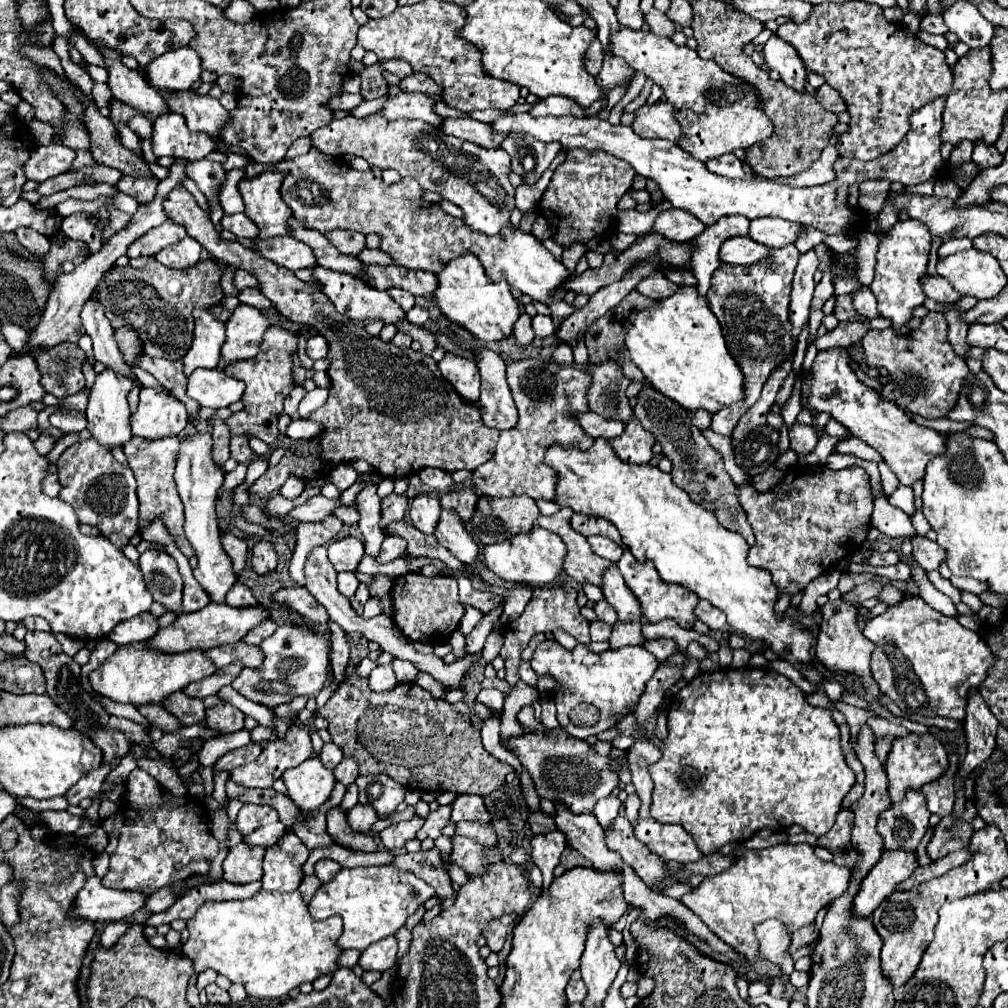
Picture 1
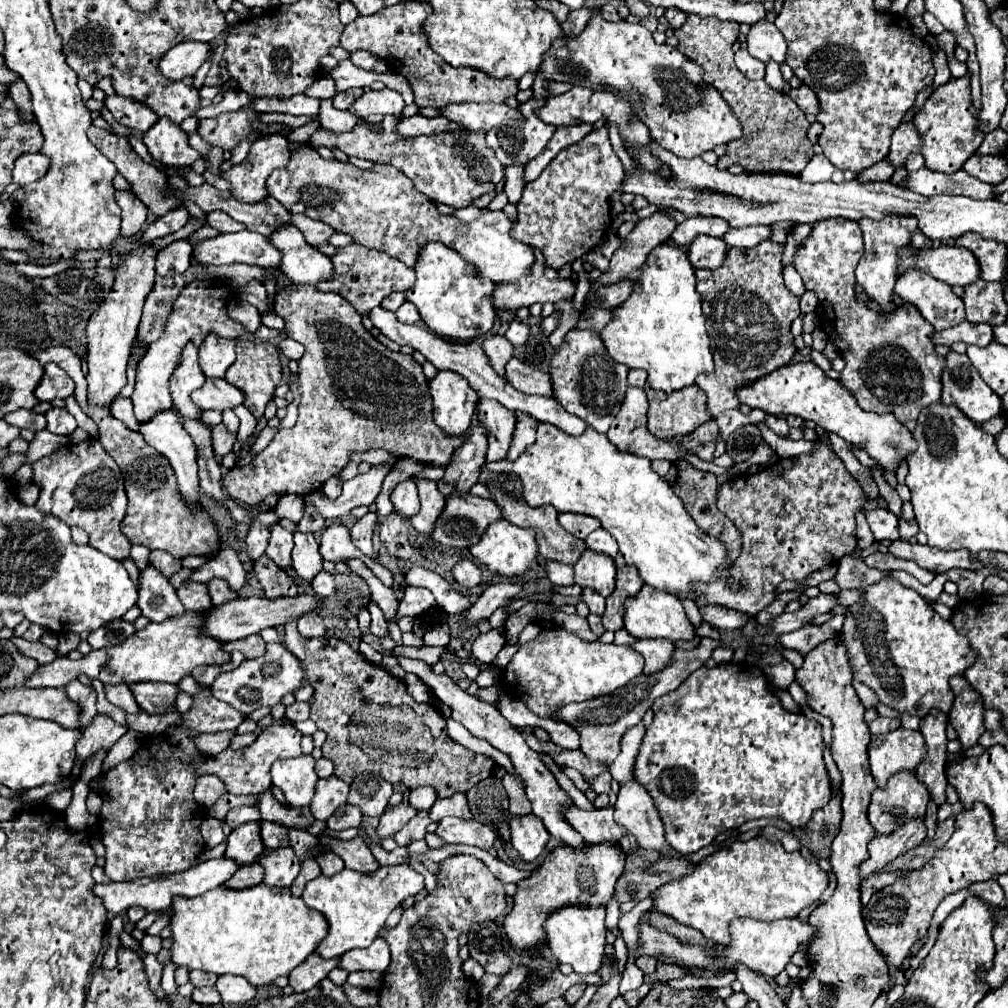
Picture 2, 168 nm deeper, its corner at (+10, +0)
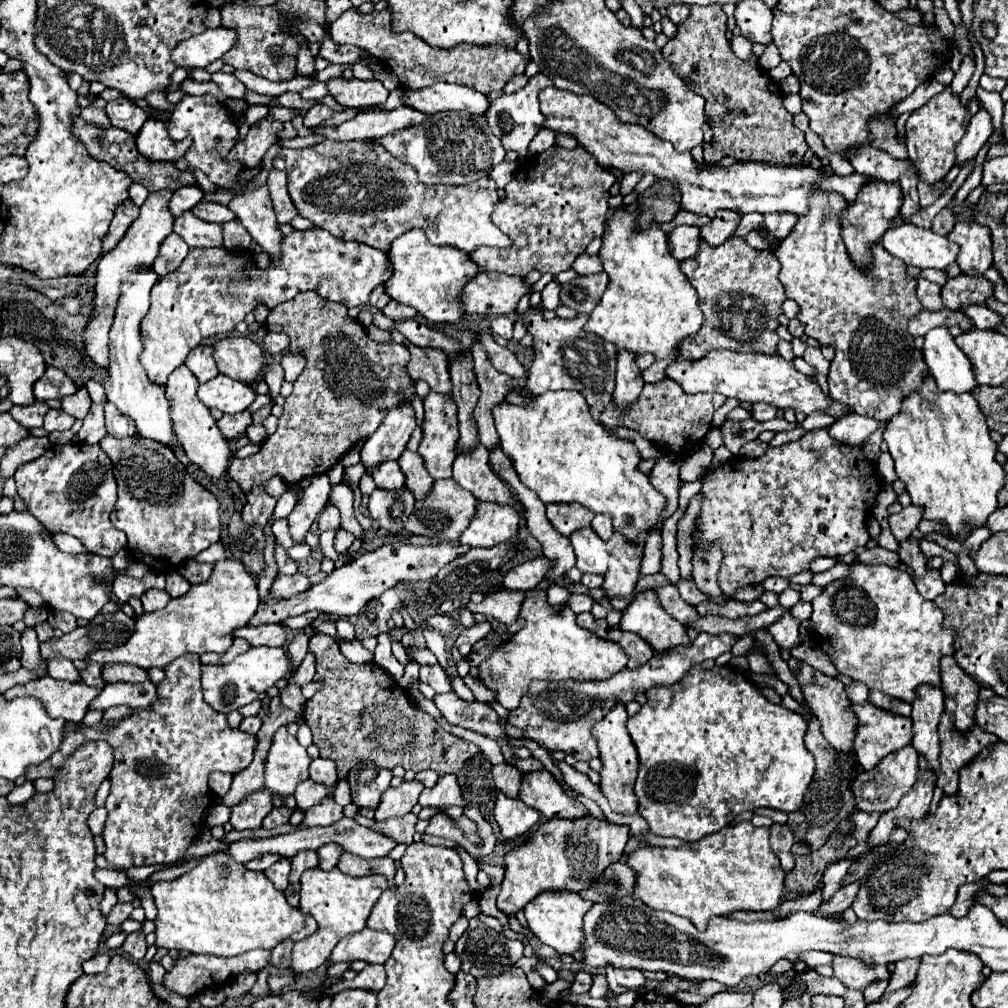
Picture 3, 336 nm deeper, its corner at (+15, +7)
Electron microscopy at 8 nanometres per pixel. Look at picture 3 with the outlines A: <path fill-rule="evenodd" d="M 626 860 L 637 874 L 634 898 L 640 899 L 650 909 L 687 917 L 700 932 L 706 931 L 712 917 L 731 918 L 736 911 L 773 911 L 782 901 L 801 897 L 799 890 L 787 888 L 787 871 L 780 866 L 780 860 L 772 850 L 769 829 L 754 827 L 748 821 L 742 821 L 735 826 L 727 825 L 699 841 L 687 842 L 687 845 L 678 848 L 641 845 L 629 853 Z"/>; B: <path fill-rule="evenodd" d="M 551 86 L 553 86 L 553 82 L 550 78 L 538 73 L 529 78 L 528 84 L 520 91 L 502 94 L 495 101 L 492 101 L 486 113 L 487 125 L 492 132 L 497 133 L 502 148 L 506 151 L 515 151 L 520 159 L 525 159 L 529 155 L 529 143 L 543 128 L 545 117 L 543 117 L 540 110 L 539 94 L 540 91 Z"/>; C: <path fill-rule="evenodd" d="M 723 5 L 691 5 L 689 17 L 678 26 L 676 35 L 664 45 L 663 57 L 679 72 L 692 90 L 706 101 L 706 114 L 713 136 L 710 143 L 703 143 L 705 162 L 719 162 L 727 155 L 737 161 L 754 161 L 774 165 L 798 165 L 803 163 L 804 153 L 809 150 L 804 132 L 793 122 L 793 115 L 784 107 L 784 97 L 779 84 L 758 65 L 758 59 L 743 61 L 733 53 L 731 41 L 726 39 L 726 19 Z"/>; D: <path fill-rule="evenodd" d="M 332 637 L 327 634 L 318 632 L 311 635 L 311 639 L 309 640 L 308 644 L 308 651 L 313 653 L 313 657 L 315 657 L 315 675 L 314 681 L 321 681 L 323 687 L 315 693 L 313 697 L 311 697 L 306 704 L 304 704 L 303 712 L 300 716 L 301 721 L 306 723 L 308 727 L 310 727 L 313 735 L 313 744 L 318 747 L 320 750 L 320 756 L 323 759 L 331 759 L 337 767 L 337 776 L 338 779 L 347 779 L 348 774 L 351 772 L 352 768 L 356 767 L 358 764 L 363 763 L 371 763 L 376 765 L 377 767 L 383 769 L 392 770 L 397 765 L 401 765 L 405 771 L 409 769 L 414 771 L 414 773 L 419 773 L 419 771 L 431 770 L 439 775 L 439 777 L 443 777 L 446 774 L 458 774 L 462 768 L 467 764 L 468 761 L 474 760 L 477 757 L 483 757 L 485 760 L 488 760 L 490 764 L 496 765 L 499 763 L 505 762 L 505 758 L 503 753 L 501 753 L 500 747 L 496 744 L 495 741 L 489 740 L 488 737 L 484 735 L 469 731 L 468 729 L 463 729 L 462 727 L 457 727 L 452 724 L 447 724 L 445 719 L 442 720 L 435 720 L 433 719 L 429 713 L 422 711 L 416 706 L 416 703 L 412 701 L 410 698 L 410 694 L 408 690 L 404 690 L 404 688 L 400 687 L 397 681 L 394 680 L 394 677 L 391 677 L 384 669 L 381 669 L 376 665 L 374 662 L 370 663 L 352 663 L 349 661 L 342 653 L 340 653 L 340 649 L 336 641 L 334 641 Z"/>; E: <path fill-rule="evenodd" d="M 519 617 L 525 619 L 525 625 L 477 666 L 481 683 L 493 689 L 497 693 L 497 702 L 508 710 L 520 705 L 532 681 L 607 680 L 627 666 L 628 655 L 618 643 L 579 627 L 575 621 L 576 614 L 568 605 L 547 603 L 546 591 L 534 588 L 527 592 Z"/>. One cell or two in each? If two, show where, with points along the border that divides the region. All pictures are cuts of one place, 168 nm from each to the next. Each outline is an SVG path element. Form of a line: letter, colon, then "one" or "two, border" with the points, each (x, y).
A: one
B: one
C: one
D: two, border (437, 720), (445, 729), (473, 742), (480, 749), (482, 756)
E: one

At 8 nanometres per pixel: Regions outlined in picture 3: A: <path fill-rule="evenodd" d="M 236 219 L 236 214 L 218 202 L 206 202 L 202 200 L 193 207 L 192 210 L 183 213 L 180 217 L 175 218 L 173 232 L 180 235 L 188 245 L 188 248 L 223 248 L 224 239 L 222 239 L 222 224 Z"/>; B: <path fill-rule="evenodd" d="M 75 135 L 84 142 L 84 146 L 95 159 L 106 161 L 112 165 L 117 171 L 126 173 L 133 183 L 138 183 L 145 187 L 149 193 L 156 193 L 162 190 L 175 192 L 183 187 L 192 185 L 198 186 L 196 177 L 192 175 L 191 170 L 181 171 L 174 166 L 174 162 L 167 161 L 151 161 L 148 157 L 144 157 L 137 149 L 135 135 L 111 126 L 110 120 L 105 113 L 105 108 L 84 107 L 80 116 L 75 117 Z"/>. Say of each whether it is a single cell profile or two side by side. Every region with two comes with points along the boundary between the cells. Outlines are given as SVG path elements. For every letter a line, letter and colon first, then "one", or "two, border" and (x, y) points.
A: two, border (191, 212), (205, 221), (221, 224)
B: two, border (80, 115), (83, 120), (98, 127), (105, 128), (108, 125), (110, 126)

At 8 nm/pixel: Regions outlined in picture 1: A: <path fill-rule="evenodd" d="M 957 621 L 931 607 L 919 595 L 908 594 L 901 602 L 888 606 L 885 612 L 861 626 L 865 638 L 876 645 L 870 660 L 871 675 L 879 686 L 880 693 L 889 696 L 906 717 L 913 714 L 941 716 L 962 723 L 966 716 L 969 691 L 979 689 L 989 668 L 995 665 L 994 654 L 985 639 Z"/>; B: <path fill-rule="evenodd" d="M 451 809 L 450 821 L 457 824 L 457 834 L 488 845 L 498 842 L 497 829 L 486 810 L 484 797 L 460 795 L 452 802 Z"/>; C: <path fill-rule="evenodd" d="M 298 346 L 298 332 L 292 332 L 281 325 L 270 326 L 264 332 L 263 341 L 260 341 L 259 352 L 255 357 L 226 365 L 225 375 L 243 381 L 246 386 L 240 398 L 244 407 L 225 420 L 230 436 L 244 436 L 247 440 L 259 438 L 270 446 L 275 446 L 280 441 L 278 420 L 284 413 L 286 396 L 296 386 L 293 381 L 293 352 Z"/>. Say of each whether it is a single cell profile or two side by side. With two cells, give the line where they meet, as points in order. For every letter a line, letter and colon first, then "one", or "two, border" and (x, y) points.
A: one
B: two, border (491, 823), (460, 821), (457, 824)
C: one

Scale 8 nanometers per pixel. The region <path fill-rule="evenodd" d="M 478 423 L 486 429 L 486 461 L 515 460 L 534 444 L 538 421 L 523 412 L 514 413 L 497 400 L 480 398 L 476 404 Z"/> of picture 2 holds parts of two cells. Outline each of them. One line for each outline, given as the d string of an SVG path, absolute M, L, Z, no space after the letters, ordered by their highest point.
M480 398L476 404L478 423L486 429L488 450L486 461L505 460L513 439L516 426L516 413L505 408L497 400Z
M517 412L516 418L516 426L507 453L507 460L515 460L518 458L525 451L525 448L528 448L528 445L534 444L536 439L538 421L523 412Z

